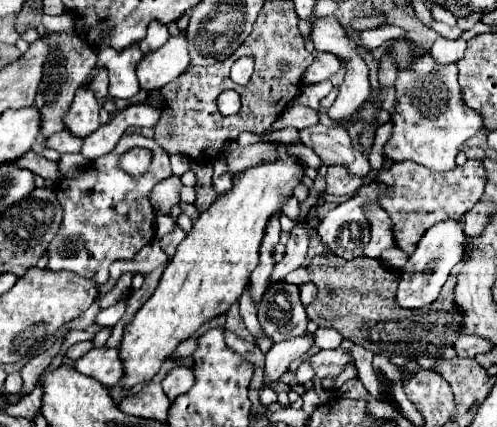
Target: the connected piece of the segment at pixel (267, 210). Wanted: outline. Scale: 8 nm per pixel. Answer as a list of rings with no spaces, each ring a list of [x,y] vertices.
[[[284,145],[278,149],[278,155],[280,159],[274,163],[238,173],[236,187],[220,195],[210,209],[200,213],[194,221],[192,231],[166,265],[154,295],[124,327],[120,345],[120,359],[124,365],[124,377],[120,379],[122,389],[128,391],[142,381],[150,381],[182,341],[192,337],[206,321],[224,315],[242,295],[258,263],[260,239],[264,237],[270,215],[292,195],[292,189],[300,185],[300,175],[304,173],[304,167],[286,153]]]

